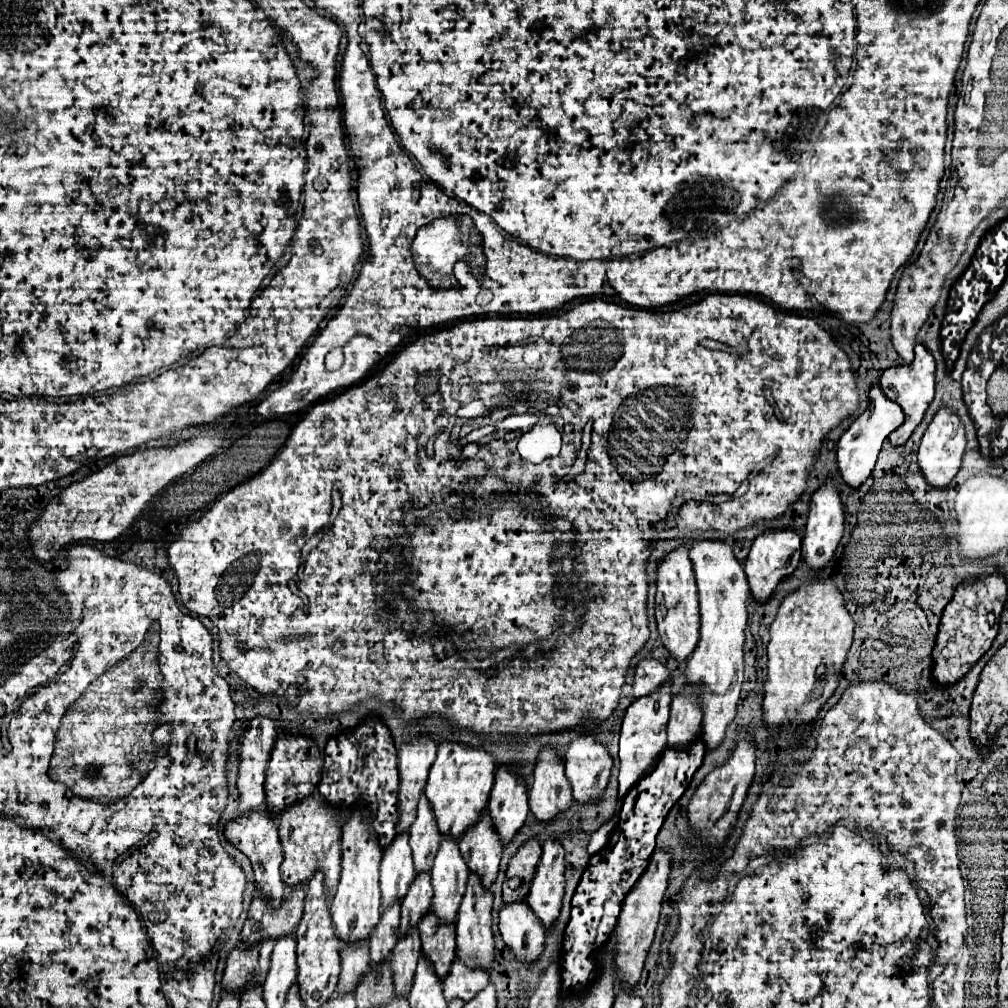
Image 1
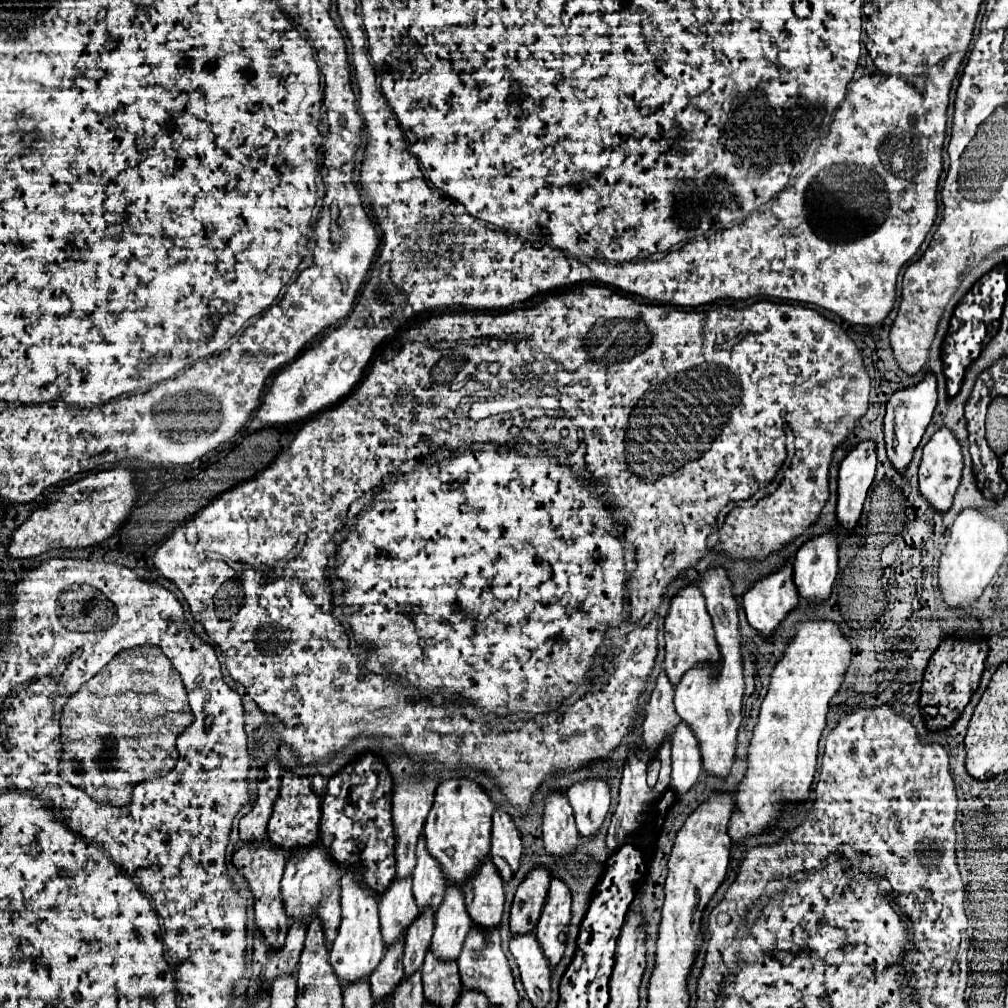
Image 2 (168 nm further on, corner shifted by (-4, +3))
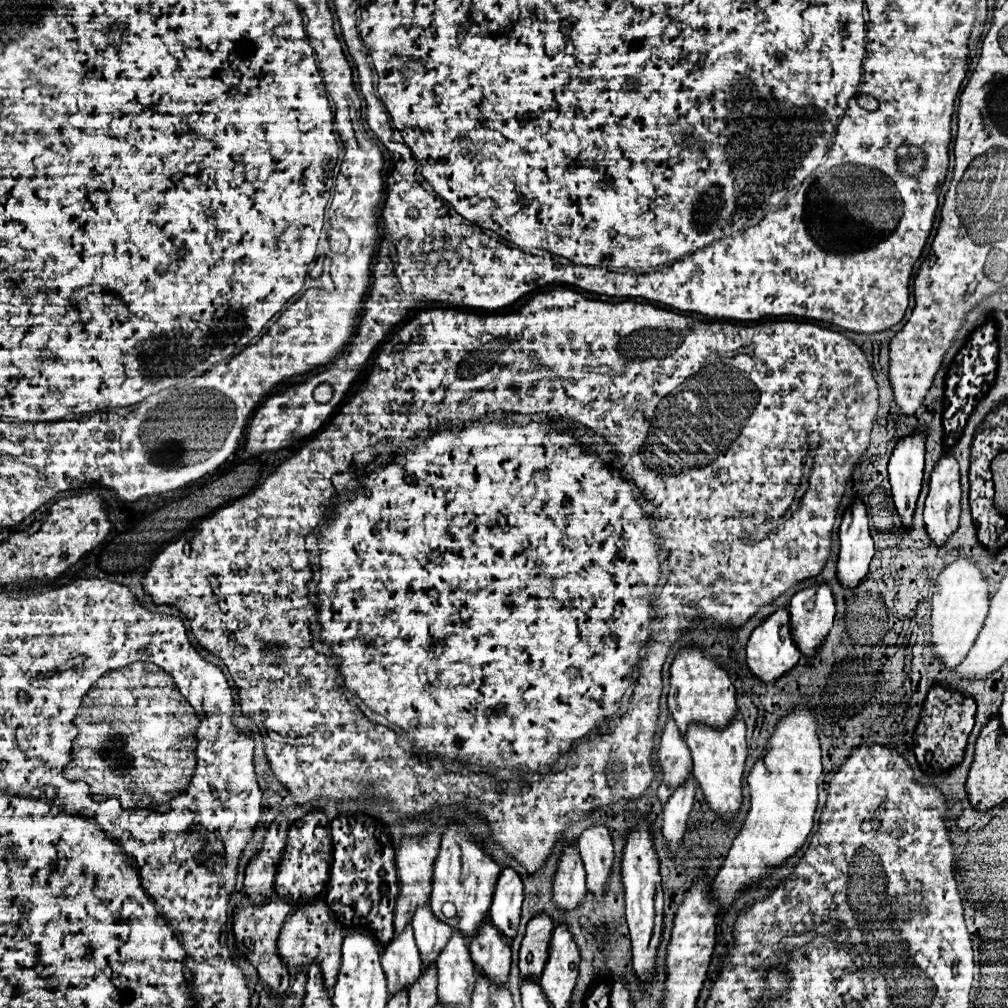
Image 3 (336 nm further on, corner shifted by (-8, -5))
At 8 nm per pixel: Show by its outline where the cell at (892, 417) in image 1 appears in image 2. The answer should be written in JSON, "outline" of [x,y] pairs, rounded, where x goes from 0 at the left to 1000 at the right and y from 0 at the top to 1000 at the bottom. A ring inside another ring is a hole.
{"outline":[[[865,438],[853,439],[833,461],[829,515],[837,529],[845,529],[855,511],[855,499],[869,469],[869,443]]]}

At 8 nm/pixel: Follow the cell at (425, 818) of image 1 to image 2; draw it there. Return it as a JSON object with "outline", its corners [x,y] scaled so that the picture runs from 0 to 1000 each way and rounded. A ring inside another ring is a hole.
{"outline":[[[417,830],[413,848],[415,848],[415,858],[409,866],[409,886],[411,886],[413,898],[417,900],[417,904],[421,900],[429,900],[429,904],[433,906],[440,892],[438,862],[433,856],[433,852],[427,850],[427,846],[423,844],[421,830]]]}

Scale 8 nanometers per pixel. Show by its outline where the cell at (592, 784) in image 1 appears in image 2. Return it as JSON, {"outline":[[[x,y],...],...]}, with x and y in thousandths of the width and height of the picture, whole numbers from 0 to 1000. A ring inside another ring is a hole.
{"outline":[[[585,773],[571,777],[563,783],[563,795],[569,803],[573,826],[579,834],[585,834],[597,820],[605,801],[605,783],[599,773]]]}

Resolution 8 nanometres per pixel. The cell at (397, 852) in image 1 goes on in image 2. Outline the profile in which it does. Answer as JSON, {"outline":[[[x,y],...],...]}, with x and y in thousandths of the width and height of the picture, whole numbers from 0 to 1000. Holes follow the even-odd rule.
{"outline":[[[409,872],[389,874],[385,884],[377,890],[377,922],[381,938],[393,936],[405,922],[405,916],[413,912],[415,900],[409,892]]]}

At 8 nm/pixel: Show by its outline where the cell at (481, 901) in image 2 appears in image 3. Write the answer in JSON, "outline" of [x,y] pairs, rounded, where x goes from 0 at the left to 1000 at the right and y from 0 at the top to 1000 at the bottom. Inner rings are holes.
{"outline":[[[486,912],[478,914],[470,930],[466,932],[466,947],[476,963],[484,963],[484,967],[488,967],[488,971],[492,971],[494,975],[504,973],[508,955],[506,939],[502,936],[502,930]]]}

